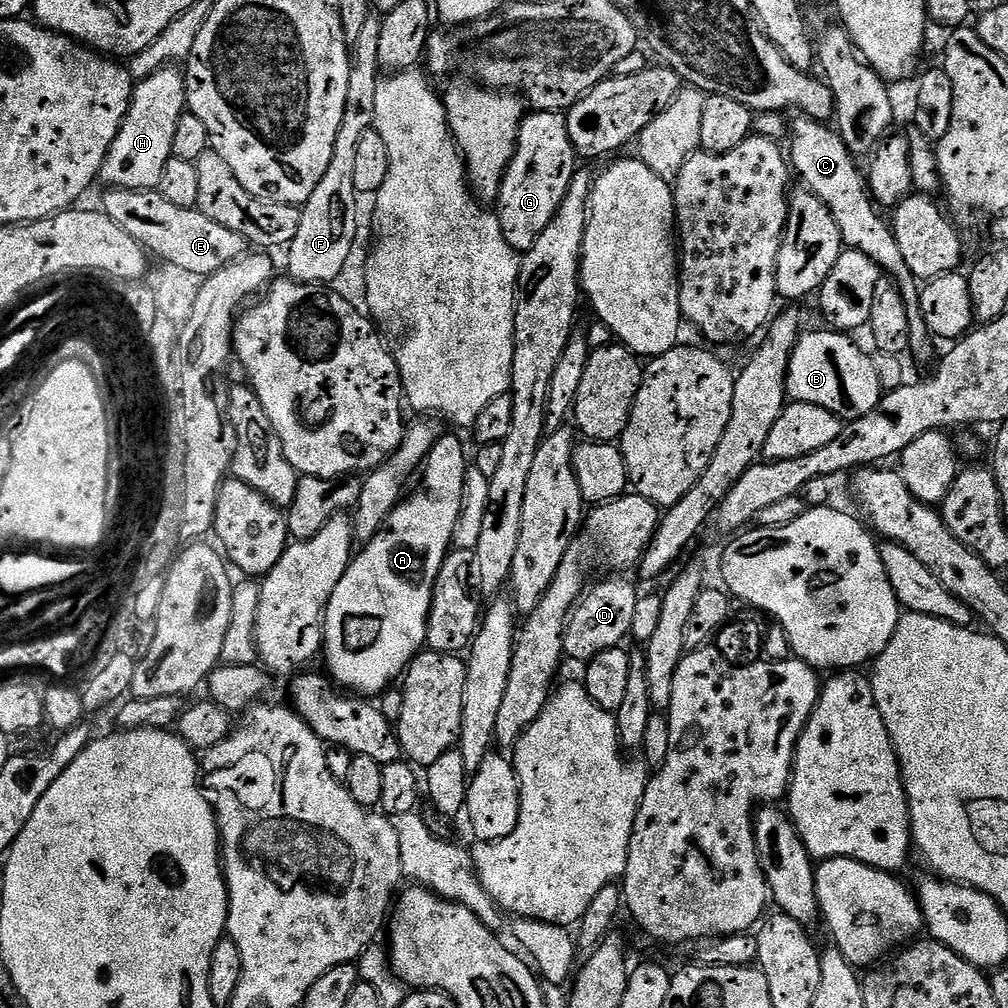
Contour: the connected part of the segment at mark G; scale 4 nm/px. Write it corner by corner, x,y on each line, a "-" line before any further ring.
529,111
524,117
516,139
516,153
508,164
494,214
502,226
506,242
518,254
528,252
538,242
542,230
550,226
570,182
578,170
578,157
570,142
568,117
562,112

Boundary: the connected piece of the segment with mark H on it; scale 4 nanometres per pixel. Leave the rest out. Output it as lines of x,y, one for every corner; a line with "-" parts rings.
169,66
139,81
132,89
132,101
126,118
100,167
99,183
109,189
125,188
139,192
159,189
162,170
173,155
174,133
178,118
186,110
188,99
184,93
184,73

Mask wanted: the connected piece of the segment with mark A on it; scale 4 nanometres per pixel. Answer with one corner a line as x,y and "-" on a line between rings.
441,435
440,441
430,450
428,459
422,465
422,477
424,476
424,485
413,494
412,497
401,499
395,510
386,518
386,522
378,530
378,534
374,534
372,540
367,541
363,545
364,552
357,551
353,555
352,562
349,564
346,574
342,574
342,582
338,582
338,586
334,586
334,594
330,598
328,607
324,609
324,647
322,649
322,660
328,663
326,669
327,675
341,689
347,690
352,694
359,694
364,698
376,698
381,694
389,691
392,684
401,679
404,673
408,671
408,664
416,657
426,644
426,626
428,625
428,615
430,614
430,606
434,598
434,586
438,574
442,570
445,558
448,557
450,549
453,547
452,539
454,538
454,530
456,523
460,520
460,512
464,509
464,483
468,477
468,469
470,467
470,456
464,453
464,444
456,436

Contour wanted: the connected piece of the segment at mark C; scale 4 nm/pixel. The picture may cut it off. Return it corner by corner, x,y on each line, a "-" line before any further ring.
797,115
792,124
792,152
790,148
790,164
800,175
799,183
813,192
817,198
834,214
834,222
838,222
838,230
844,239
845,249
853,248
866,258
870,258
879,266
881,273
895,280
898,290
902,290
902,298
906,302
906,314
910,318
911,355
920,360
928,360
932,356
933,337
928,331
920,309
921,285
916,275
906,266
906,258
902,258
902,249
896,241
896,233
889,221
879,216
877,205
871,192
868,191
865,173
859,168
857,157
842,142
839,132
827,123
810,120
806,116

